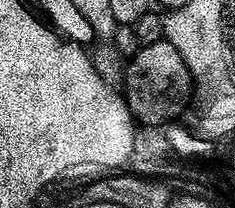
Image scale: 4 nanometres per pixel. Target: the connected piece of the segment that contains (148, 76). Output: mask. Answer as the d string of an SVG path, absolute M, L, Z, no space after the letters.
M167 40L162 42L149 41L141 45L140 49L132 55L127 63L128 71L122 74L122 93L128 99L128 108L132 112L133 119L140 124L159 124L171 122L177 117L176 114L184 106L184 101L189 101L194 90L194 82L188 73L188 65Z

